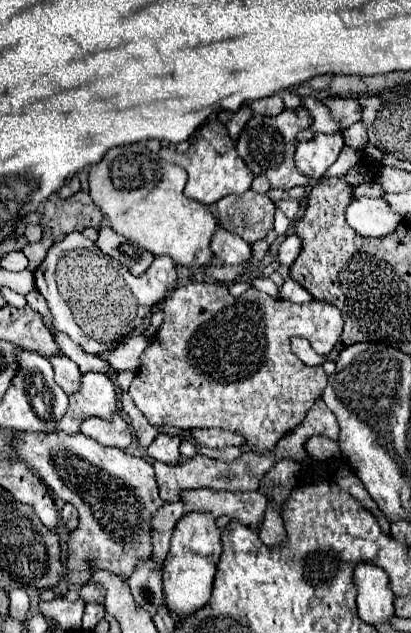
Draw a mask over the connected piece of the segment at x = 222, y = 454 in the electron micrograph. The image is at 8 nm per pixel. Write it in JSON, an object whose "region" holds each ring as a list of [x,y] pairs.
{"region":[[[197,445],[196,450],[199,454],[208,456],[209,458],[219,460],[222,462],[231,462],[234,459],[239,458],[239,456],[242,454],[240,448],[238,447],[226,447],[222,450],[213,450]]]}

